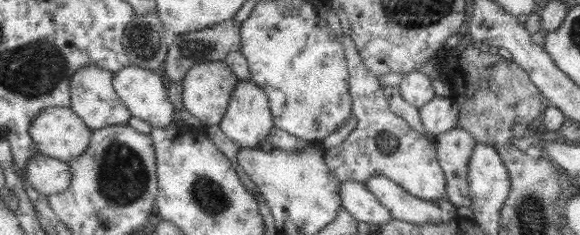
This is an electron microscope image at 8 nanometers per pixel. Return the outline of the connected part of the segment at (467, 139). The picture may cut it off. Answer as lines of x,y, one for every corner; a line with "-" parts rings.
458,126
442,132
442,134
435,135
434,140
437,146
437,159
439,165
442,167
443,173
446,179
446,196
454,206
466,208
472,204
472,199
469,191
468,184
468,171
469,171
469,160
473,153
475,140
473,136
463,128

